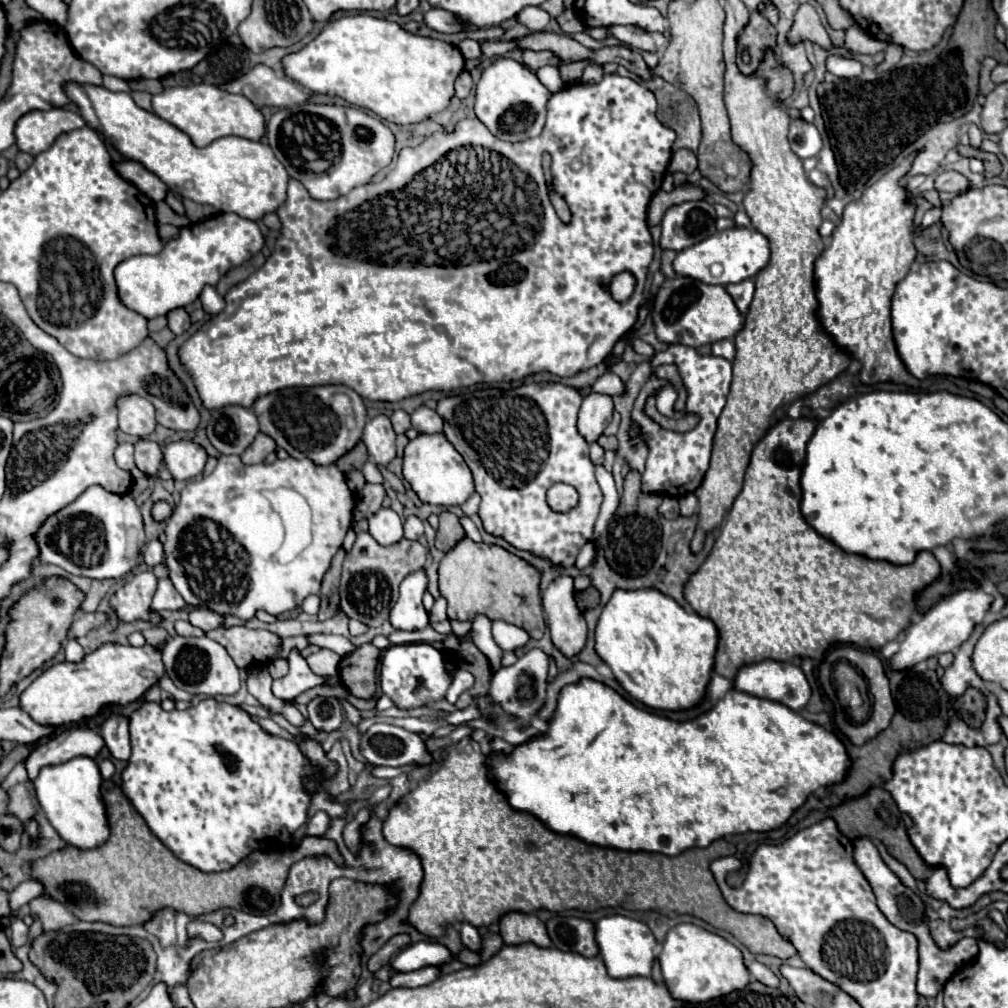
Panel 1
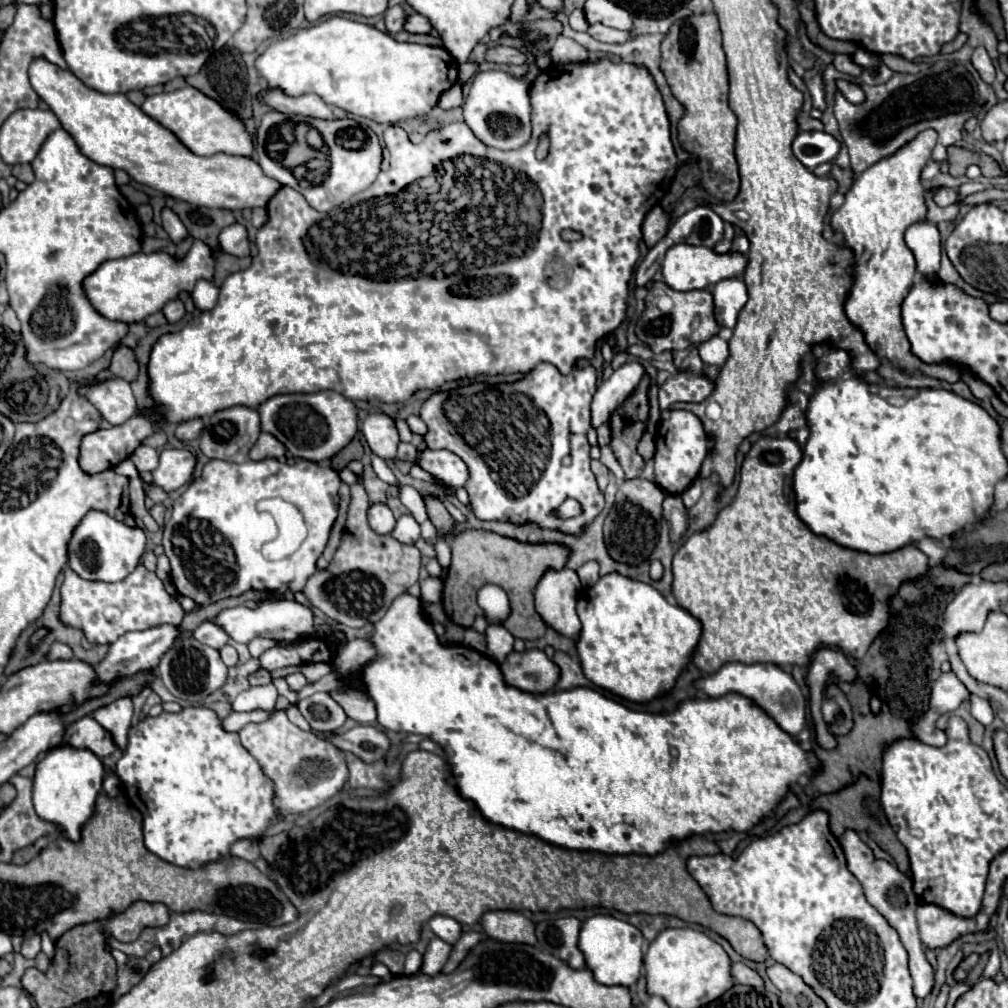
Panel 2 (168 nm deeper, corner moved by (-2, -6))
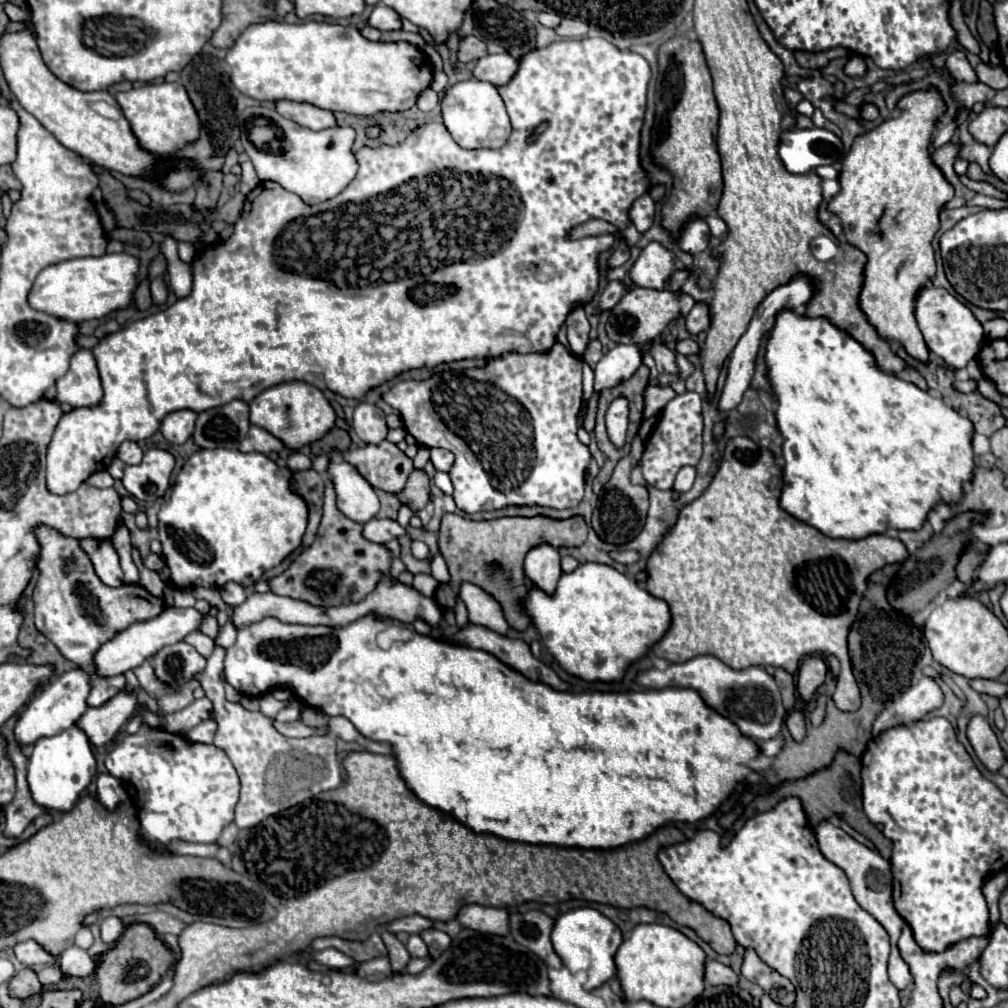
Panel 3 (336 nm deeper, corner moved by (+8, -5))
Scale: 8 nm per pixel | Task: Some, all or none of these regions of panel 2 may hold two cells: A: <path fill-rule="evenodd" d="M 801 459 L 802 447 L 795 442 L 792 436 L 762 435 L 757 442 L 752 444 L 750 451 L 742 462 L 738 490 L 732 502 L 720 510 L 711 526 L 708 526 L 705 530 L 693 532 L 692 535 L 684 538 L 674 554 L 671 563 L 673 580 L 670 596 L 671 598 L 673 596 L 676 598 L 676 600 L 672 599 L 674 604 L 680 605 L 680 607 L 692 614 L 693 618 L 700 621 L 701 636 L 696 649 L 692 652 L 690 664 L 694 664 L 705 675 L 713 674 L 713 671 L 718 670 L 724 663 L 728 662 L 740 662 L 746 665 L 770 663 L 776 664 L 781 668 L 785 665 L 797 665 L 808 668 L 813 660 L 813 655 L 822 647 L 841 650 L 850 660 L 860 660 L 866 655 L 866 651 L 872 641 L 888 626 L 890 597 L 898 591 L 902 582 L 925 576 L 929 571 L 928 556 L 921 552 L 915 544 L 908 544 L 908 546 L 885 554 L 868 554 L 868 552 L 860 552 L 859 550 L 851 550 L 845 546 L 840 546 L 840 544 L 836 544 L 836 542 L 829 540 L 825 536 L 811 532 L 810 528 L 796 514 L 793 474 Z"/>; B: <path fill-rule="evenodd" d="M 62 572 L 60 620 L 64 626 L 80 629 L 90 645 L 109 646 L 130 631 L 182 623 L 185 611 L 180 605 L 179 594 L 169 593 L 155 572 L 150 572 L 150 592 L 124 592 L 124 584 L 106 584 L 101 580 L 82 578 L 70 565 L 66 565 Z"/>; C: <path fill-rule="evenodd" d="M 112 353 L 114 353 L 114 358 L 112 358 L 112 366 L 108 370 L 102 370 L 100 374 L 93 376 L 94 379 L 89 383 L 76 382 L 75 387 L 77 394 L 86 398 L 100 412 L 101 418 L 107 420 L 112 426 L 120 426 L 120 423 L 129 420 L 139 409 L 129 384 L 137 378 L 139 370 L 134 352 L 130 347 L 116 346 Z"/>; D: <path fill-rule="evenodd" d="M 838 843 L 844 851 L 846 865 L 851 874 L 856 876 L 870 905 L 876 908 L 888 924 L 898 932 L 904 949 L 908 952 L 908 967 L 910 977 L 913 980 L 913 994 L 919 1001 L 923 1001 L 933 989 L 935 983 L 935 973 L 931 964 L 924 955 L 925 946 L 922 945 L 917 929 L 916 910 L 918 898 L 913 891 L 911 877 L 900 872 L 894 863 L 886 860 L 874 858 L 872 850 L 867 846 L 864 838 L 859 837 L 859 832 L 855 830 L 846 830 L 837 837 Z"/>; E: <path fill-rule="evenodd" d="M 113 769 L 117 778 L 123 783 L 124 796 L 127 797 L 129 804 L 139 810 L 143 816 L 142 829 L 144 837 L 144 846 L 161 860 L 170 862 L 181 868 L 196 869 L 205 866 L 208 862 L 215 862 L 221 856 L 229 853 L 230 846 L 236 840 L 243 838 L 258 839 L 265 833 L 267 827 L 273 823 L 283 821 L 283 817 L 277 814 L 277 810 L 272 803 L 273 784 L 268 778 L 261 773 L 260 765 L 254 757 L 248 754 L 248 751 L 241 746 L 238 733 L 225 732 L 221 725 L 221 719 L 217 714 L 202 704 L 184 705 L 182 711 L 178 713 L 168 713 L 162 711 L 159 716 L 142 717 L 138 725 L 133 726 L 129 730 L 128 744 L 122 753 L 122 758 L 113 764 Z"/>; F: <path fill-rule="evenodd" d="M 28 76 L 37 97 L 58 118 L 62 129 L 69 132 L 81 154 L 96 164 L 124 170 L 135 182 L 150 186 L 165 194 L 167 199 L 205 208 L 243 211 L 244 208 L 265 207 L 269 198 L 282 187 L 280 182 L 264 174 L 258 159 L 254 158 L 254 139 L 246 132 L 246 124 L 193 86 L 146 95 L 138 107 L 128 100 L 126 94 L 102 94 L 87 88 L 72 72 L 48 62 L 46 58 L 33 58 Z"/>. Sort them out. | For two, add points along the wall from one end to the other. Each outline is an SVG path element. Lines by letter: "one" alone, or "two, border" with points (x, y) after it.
A: one
B: one
C: two, border (93, 379), (117, 374), (129, 382)
D: one
E: one
F: two, border (140, 107), (198, 155), (211, 155), (223, 151), (231, 155), (253, 157)

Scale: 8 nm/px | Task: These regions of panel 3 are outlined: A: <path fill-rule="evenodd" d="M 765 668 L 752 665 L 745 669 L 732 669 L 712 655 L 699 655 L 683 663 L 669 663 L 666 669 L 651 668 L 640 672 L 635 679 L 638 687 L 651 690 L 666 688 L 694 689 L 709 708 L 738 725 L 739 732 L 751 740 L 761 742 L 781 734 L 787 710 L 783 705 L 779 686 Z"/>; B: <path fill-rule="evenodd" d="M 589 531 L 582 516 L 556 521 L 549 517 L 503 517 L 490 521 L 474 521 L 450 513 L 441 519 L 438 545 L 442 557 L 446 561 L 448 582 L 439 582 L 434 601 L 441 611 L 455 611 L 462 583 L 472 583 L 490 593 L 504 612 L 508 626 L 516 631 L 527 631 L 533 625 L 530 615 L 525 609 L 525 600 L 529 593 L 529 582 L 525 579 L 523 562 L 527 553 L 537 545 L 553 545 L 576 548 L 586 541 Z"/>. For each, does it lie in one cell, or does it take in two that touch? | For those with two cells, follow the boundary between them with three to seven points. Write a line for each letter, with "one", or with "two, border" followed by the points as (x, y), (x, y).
A: one
B: one

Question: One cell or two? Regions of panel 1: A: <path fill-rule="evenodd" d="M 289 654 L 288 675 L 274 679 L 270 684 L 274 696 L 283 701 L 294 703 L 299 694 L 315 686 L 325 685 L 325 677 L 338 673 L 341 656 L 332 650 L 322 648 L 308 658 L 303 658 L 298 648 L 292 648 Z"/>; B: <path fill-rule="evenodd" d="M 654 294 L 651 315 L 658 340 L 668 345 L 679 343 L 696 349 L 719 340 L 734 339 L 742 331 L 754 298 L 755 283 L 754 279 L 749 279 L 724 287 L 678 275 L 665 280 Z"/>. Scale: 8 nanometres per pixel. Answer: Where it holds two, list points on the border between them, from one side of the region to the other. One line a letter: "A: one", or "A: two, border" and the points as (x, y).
A: two, border (305, 658), (305, 661), (312, 670), (324, 677)
B: two, border (725, 287), (725, 291), (744, 317)

